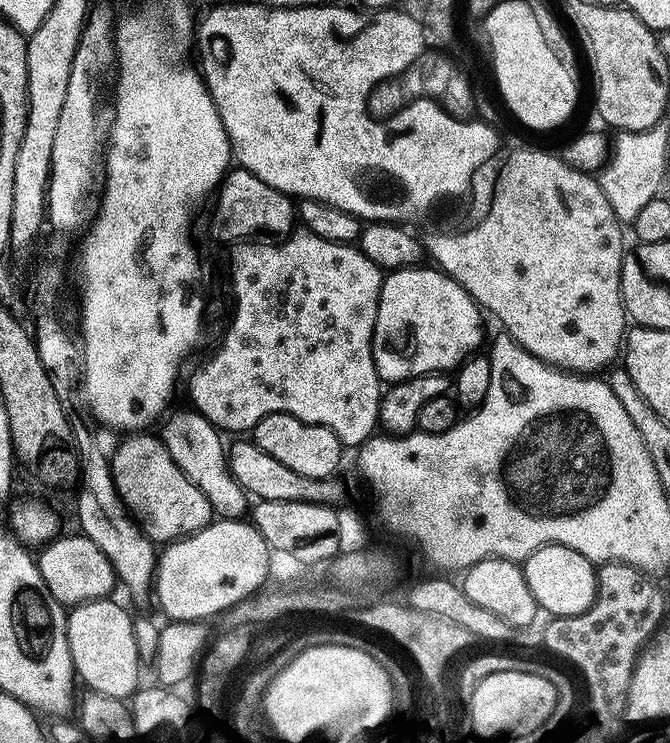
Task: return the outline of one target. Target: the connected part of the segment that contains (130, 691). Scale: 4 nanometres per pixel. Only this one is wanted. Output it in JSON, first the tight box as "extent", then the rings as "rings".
{"extent":[68,599,142,701],"rings":[[[115,599],[96,600],[93,604],[82,604],[71,609],[68,617],[70,650],[73,652],[73,662],[76,667],[77,677],[89,685],[91,691],[106,694],[110,698],[127,701],[136,695],[141,687],[140,667],[142,661],[138,642],[134,638],[133,617],[120,604],[115,604]]]}

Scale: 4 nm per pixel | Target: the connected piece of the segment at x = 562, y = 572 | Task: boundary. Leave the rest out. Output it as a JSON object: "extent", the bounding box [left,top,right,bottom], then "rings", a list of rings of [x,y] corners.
{"extent":[523,544,597,617],"rings":[[[551,544],[538,550],[523,565],[530,594],[549,617],[577,616],[590,608],[596,597],[597,569],[591,560],[566,546]]]}

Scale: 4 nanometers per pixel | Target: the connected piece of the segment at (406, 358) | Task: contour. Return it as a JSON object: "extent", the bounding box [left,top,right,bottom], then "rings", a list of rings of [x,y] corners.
{"extent":[372,267,484,386],"rings":[[[424,267],[403,268],[401,272],[391,273],[385,279],[380,295],[372,349],[381,381],[392,386],[402,384],[405,380],[417,380],[420,376],[455,373],[461,365],[481,351],[480,343],[484,340],[484,320],[480,317],[482,309],[471,294],[435,267]]]}

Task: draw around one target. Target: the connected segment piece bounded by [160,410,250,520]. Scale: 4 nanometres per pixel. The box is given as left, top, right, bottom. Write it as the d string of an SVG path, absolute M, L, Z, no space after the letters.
M189 410L189 412L173 413L162 426L160 437L164 441L170 456L179 469L204 494L210 502L213 513L223 520L241 520L250 510L250 497L244 488L238 485L232 476L228 464L228 450L222 442L223 435L212 423L200 413Z

